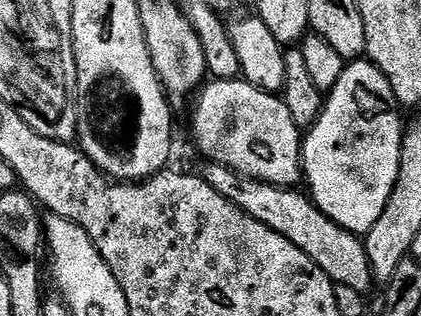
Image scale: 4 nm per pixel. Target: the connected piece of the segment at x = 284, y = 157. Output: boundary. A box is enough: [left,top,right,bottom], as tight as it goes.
[194,80,303,188]

